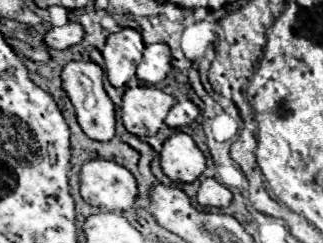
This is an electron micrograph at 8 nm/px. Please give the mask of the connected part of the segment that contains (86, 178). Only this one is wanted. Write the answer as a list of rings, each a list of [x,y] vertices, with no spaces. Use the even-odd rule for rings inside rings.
[[[89,160],[79,170],[79,194],[89,206],[127,210],[137,198],[137,182],[127,168],[115,162]]]

